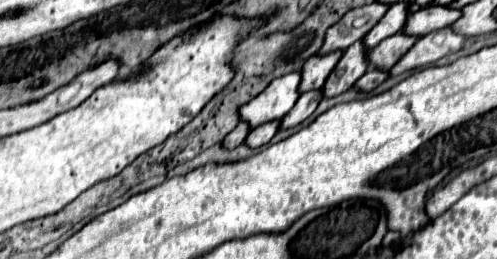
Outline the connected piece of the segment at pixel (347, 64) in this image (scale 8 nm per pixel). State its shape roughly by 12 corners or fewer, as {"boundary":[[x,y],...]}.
{"boundary":[[362,41],[342,53],[328,75],[326,99],[348,91],[366,73]]}

